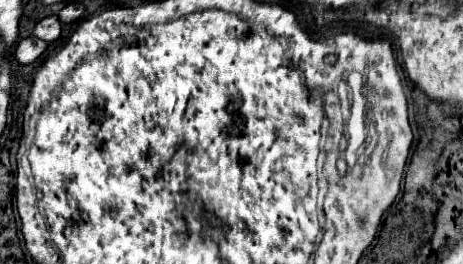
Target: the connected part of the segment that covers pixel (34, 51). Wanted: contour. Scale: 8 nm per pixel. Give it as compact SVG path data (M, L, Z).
M30 36L30 38L22 38L20 44L16 46L16 60L22 62L22 64L32 64L34 60L38 60L44 52L46 52L48 44L36 36Z

